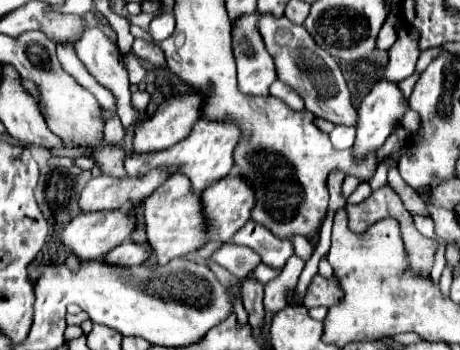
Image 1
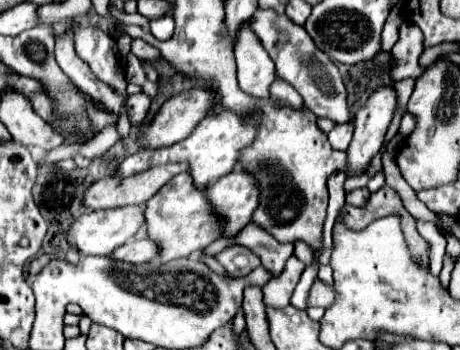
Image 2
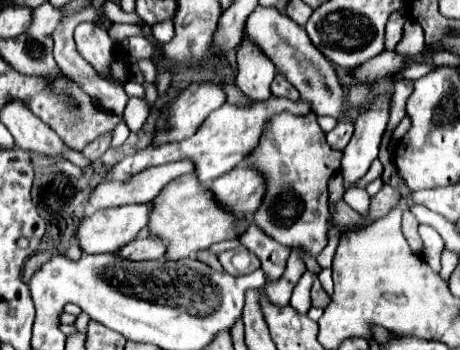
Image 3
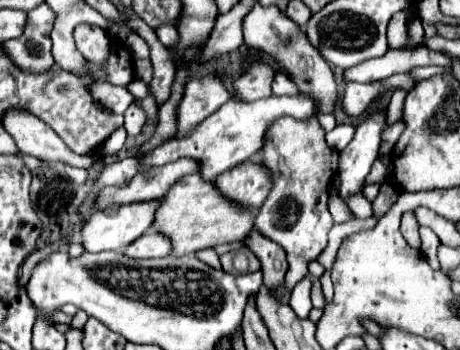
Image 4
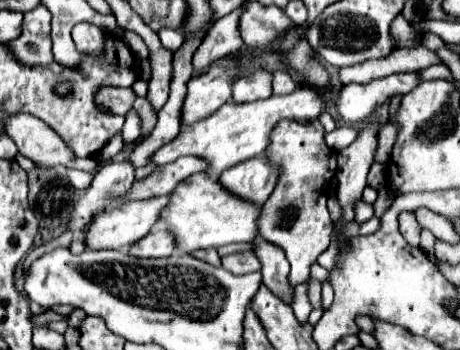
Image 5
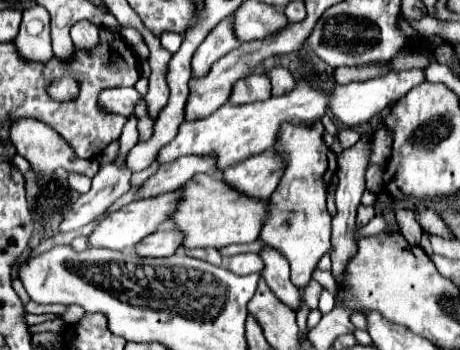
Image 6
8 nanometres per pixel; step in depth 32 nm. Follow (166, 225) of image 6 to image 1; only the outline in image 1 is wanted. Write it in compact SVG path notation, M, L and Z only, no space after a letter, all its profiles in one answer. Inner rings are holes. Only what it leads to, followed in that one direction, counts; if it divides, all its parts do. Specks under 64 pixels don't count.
M126 240L124 244L120 244L118 248L114 248L106 260L110 264L122 264L122 266L138 266L138 264L144 264L146 260L152 258L152 246L148 242L140 244L140 242L134 242L134 240Z

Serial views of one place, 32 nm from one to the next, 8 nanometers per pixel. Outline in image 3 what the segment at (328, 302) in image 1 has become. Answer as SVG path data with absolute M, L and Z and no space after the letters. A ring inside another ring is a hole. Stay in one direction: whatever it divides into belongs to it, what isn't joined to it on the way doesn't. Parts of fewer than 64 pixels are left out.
M314 280L314 286L312 286L312 306L326 308L328 302L330 302L330 296L322 290L322 284L318 280Z

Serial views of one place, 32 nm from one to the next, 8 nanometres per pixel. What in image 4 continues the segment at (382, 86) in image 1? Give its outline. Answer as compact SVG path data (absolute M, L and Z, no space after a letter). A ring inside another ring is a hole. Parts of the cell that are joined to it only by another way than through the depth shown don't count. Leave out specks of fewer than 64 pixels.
M370 114L360 120L354 140L340 152L338 158L338 178L340 178L340 198L346 200L352 194L362 192L366 174L372 162L378 158L380 134L386 126L384 114Z

